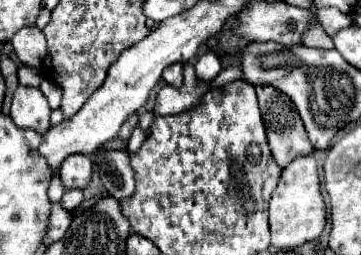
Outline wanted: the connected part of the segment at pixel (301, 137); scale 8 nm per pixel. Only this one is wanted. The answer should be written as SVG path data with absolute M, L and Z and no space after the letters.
M255 86L257 90L257 98L259 98L259 106L261 106L261 116L267 128L267 138L269 138L269 148L273 152L273 158L277 160L277 164L281 168L285 168L291 160L295 160L297 156L305 156L313 152L313 146L307 138L307 132L303 128L303 122L293 106L293 102L289 100L287 94L283 94L281 90L275 90L271 86Z

